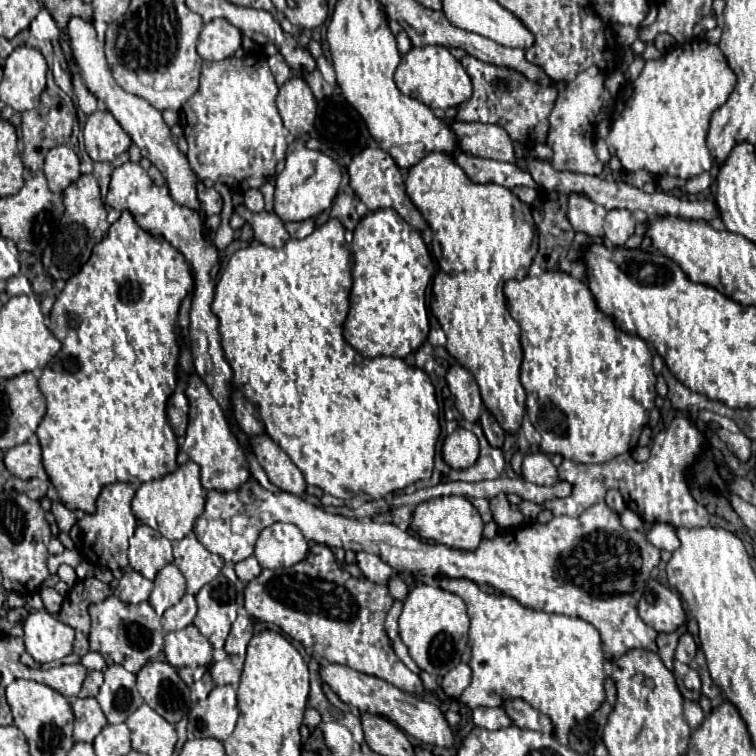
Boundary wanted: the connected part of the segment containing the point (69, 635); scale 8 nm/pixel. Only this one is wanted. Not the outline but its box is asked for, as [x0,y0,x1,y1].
[24,609,74,663]

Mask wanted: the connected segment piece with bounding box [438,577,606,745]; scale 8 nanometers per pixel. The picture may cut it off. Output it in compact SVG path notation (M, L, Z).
M440 577L438 585L464 599L470 618L472 681L458 701L476 709L500 707L504 699L520 697L550 717L560 743L566 745L570 727L592 715L606 699L604 653L596 627L578 617L528 609L506 595L488 595L466 579Z

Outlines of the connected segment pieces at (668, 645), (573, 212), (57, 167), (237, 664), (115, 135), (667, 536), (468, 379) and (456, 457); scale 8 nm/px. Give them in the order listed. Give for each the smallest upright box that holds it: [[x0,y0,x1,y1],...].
[[656,627,686,669],[568,197,606,237],[44,145,80,193],[210,655,244,687],[84,111,132,161],[646,523,680,551],[446,365,482,423],[442,427,478,469]]

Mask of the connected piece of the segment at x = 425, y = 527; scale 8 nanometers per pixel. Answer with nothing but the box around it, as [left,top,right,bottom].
[410,495,482,549]

